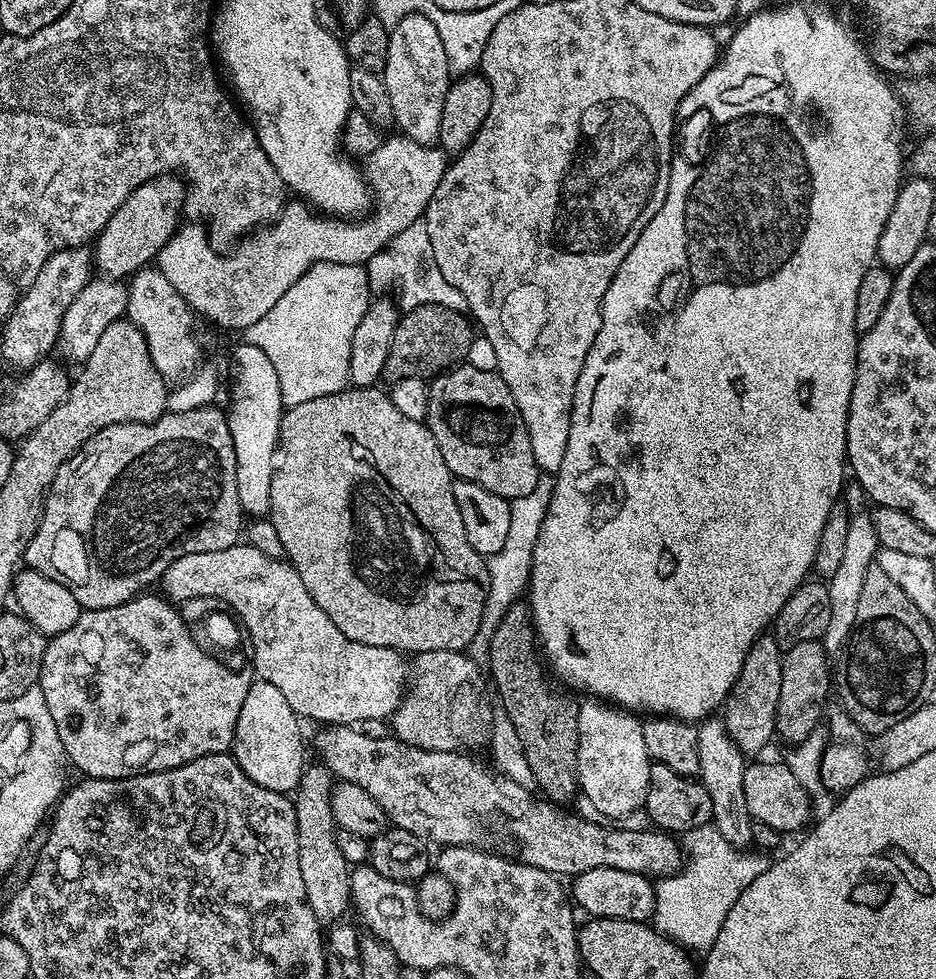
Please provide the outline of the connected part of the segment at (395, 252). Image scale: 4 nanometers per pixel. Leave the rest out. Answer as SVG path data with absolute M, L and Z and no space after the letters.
M423 218L410 222L402 234L395 236L387 246L366 265L368 269L368 287L373 293L384 294L390 284L396 287L395 299L406 304L409 309L420 304L437 304L438 306L466 309L466 298L446 278L442 278L442 270L438 270L438 262L434 259L434 246L430 246L430 234L426 230Z

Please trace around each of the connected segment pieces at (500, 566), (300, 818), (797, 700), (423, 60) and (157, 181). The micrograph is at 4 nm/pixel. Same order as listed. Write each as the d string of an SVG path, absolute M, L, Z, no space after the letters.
M542 478L530 494L523 498L518 498L510 503L510 530L506 533L506 538L501 542L496 552L487 557L488 561L488 597L484 603L484 616L480 620L480 631L477 632L475 640L472 641L470 648L482 658L487 657L490 652L489 634L495 632L500 624L500 619L508 613L508 609L517 603L516 596L525 591L526 577L532 558L532 548L536 545L536 535L546 518L546 510L550 506L552 497L553 481Z
M320 762L305 767L300 785L294 792L296 821L298 822L298 870L302 870L302 886L306 886L306 898L310 902L310 910L314 910L317 920L336 922L344 911L350 908L350 861L342 858L338 850L336 833L331 812L331 794L334 791L334 777Z
M820 640L798 642L798 646L787 649L783 653L782 690L778 694L778 710L776 711L776 731L779 739L789 740L795 746L822 724L825 715L824 703L828 695L834 692L834 664L831 664L830 653Z
M415 12L398 22L388 33L388 53L382 73L386 91L390 93L392 118L403 135L419 144L435 145L442 130L442 106L450 83L446 46L438 34L438 26Z
M176 174L156 176L138 186L138 190L130 193L126 202L114 210L95 239L95 271L108 278L128 278L141 268L149 267L181 223L185 199L185 181Z

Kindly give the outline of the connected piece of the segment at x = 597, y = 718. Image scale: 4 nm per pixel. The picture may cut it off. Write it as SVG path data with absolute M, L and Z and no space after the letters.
M588 698L585 699L585 704L582 703L579 705L577 714L576 714L576 721L578 722L578 730L580 731L580 741L578 742L578 770L576 771L576 779L578 781L578 788L579 791L582 793L584 792L584 796L586 799L592 803L592 808L596 812L601 812L604 816L609 816L609 821L612 822L620 822L623 816L628 816L631 812L641 811L644 808L644 803L646 802L646 794L650 790L650 770L652 769L653 761L648 757L648 751L646 750L646 742L644 741L644 729L643 727L638 726L635 724L633 717L628 714L620 714L624 716L615 716L612 711L609 710L603 703L597 702L595 699Z

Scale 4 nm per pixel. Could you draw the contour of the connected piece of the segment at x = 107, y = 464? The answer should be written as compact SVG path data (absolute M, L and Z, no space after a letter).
M209 406L189 412L168 412L159 416L157 420L151 420L149 424L111 424L98 430L94 438L87 440L70 459L62 462L52 487L48 489L48 494L44 498L44 513L40 515L40 528L24 551L23 563L41 572L46 578L55 578L58 582L62 582L62 586L66 586L70 594L74 594L81 609L102 610L125 604L128 600L135 600L147 589L144 588L147 584L152 584L155 580L157 583L162 573L180 556L195 552L226 550L238 543L245 527L246 517L241 512L238 502L234 438L230 438L230 426L225 409L216 407Z

